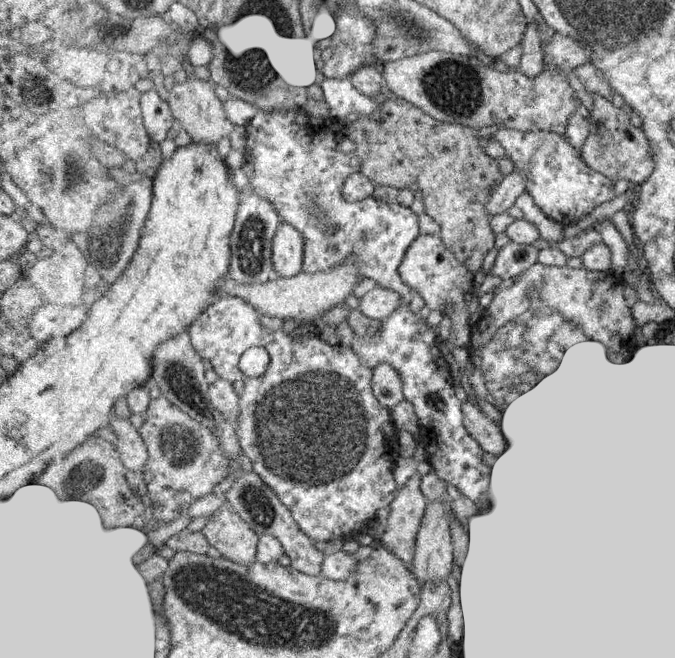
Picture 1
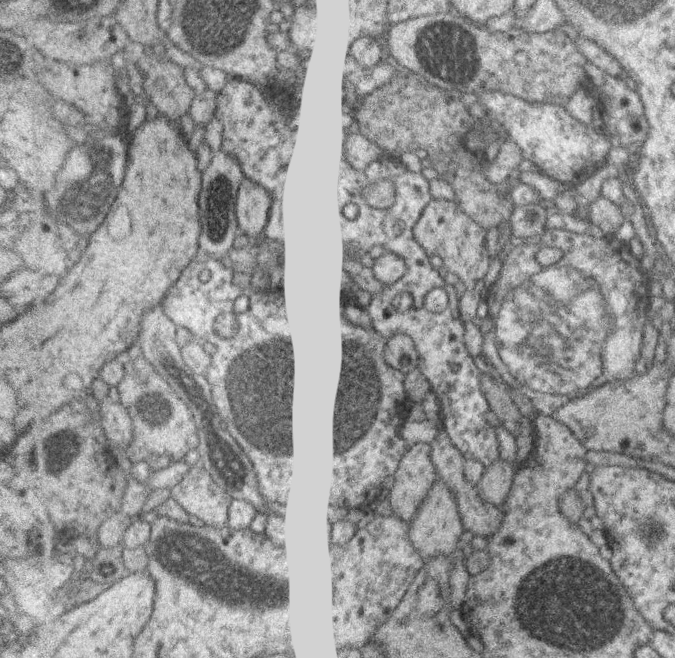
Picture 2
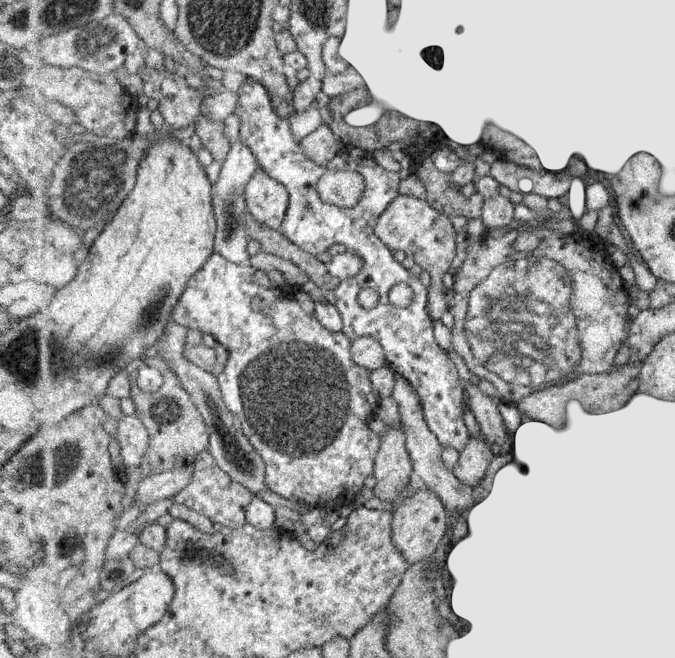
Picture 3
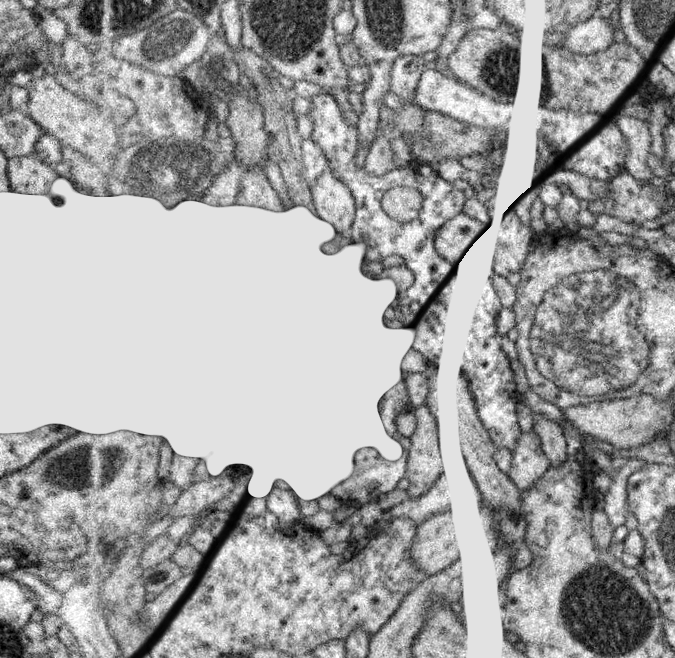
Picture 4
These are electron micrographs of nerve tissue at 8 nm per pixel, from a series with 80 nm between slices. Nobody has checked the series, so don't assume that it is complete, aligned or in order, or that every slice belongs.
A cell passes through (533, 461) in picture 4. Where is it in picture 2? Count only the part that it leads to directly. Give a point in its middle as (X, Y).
(496, 487)

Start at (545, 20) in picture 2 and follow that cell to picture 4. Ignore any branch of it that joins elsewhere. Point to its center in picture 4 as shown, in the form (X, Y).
(596, 36)

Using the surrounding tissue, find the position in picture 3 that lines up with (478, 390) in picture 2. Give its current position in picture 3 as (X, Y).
(452, 383)

